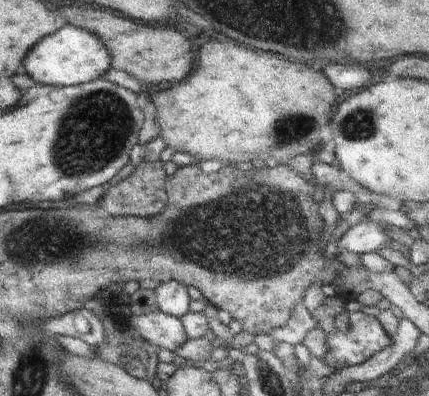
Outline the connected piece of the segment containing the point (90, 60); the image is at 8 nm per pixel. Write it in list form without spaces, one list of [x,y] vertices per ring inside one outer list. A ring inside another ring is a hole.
[[[66,24],[59,25],[53,34],[46,36],[31,48],[22,66],[25,73],[39,82],[39,85],[77,86],[103,77],[111,67],[111,57],[98,36],[83,28]]]

